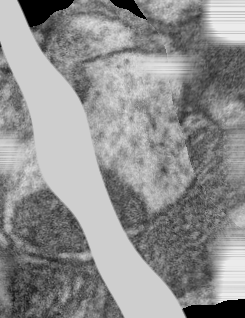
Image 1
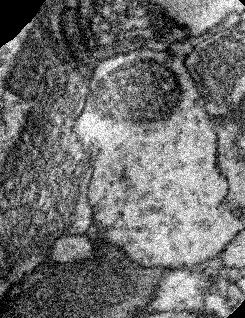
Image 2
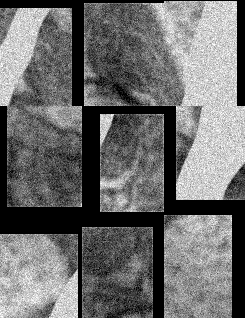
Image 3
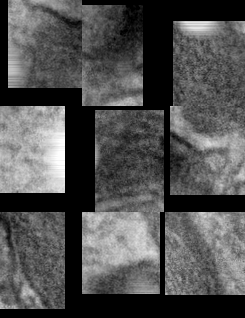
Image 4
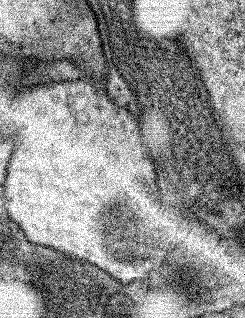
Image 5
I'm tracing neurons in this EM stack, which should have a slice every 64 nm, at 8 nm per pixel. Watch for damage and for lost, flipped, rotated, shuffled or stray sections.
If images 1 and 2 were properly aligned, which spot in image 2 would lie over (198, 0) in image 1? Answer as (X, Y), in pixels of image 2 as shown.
(153, 304)

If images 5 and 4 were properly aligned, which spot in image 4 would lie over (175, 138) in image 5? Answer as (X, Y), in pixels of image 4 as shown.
(194, 60)

